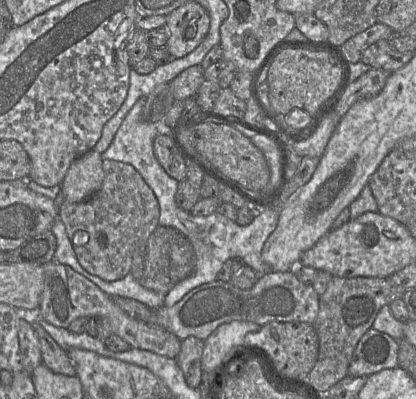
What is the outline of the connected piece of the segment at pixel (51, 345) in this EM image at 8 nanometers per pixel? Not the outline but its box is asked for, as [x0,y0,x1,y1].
[32,322,76,376]

